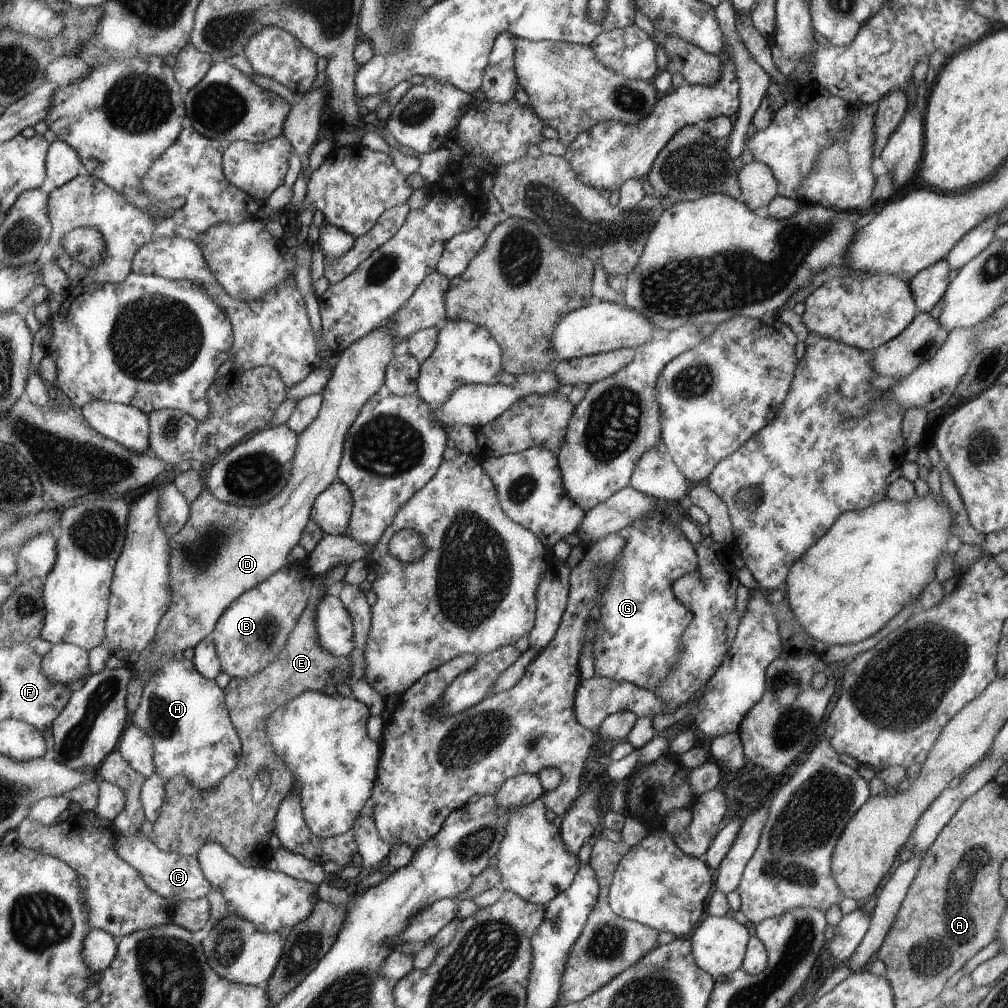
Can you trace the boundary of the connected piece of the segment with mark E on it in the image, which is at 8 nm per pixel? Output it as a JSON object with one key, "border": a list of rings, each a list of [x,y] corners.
{"border":[[[308,605],[302,614],[292,636],[289,637],[287,648],[272,664],[260,671],[256,676],[247,679],[231,679],[224,689],[226,705],[238,730],[239,739],[242,741],[242,756],[236,768],[228,773],[214,788],[205,791],[197,787],[189,776],[178,775],[169,778],[166,783],[166,798],[159,812],[158,820],[153,824],[150,839],[163,850],[179,854],[183,857],[196,857],[203,850],[208,841],[215,841],[223,845],[233,857],[248,867],[266,866],[266,842],[272,838],[274,830],[274,816],[279,812],[283,800],[294,788],[295,774],[283,758],[277,755],[273,744],[267,735],[269,717],[277,709],[288,704],[304,691],[324,692],[326,686],[346,684],[350,676],[351,658],[349,656],[336,656],[329,653],[319,641],[316,628],[316,609]]]}

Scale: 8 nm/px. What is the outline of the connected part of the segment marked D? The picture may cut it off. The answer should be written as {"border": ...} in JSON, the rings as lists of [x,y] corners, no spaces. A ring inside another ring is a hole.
{"border":[[[381,324],[336,357],[330,380],[322,391],[321,411],[314,422],[298,435],[291,478],[276,498],[249,509],[226,504],[205,488],[192,501],[190,518],[185,527],[169,536],[169,575],[173,602],[158,623],[149,670],[146,673],[134,672],[134,675],[145,680],[145,686],[149,678],[176,652],[194,648],[210,636],[224,611],[240,595],[263,583],[286,564],[286,554],[290,554],[290,550],[298,544],[311,521],[311,508],[315,500],[338,480],[338,468],[348,431],[368,399],[385,384],[387,368],[395,358],[396,343],[395,328]]]}

